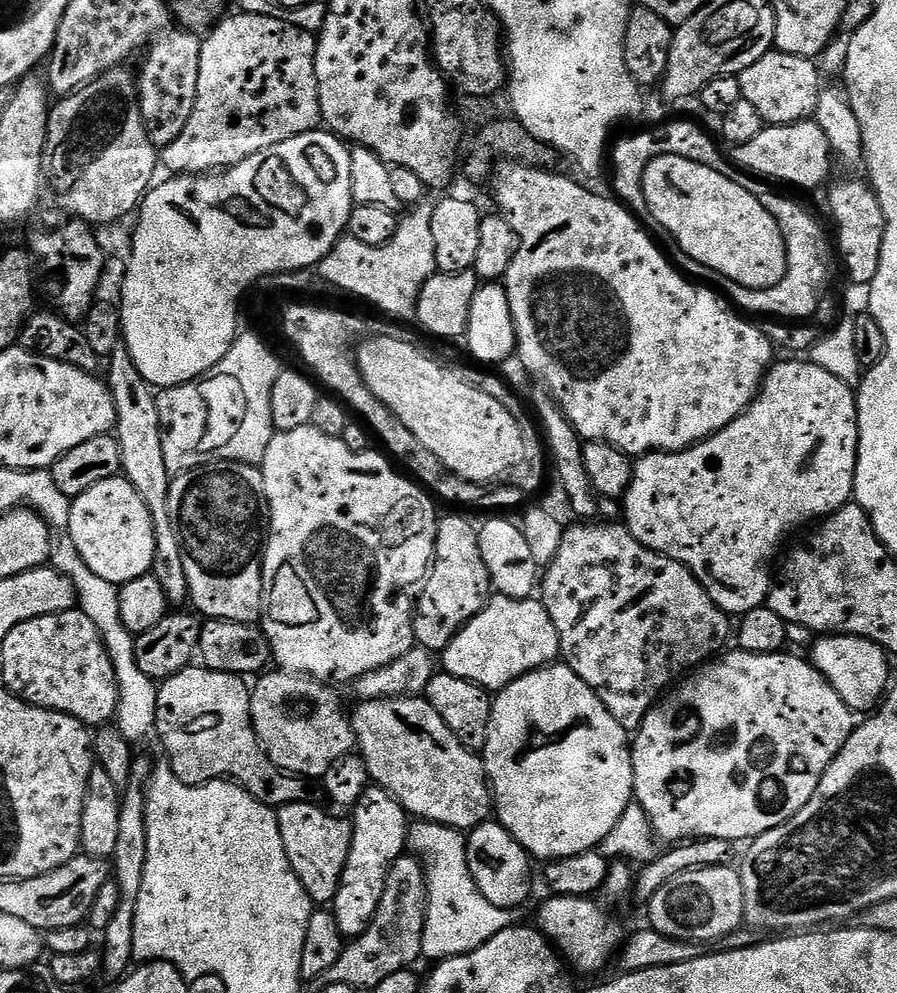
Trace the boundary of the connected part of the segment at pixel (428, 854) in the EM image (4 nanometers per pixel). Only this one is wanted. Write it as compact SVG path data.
M429 820L413 823L408 829L407 851L424 866L428 883L428 909L422 934L422 956L426 961L439 962L478 950L494 934L513 927L513 913L507 908L494 906L482 898L482 890L470 874L466 862L465 833L459 828L435 824Z

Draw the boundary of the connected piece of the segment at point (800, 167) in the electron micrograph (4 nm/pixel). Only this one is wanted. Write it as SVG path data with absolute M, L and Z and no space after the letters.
M815 119L800 120L796 124L777 124L766 126L754 142L734 149L735 163L741 169L749 168L760 176L769 176L772 180L785 180L788 184L797 184L800 188L816 188L828 176L832 168L834 153L826 134L816 125Z

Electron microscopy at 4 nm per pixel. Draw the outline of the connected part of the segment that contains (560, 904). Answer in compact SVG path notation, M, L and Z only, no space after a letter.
M628 862L613 863L609 867L608 877L604 880L604 887L600 889L598 898L552 896L541 906L535 923L548 943L569 965L572 963L580 972L600 972L607 964L610 953L616 946L618 948L621 945L626 936L626 931L624 932L623 926L616 921L616 916L608 909L608 904L618 903L627 895L630 896L633 890L633 865Z

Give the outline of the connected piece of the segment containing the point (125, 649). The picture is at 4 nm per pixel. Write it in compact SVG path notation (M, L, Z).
M64 538L58 544L50 557L51 567L57 568L63 576L70 578L70 582L76 591L76 602L79 611L94 622L106 650L110 654L110 662L114 666L114 678L118 686L118 706L116 707L115 725L121 735L129 742L144 740L149 735L153 735L156 726L156 693L158 691L157 681L150 679L142 670L138 670L136 661L136 641L130 630L122 626L122 618L118 614L118 594L117 585L106 582L106 578L98 578L86 562L76 553L71 540Z

